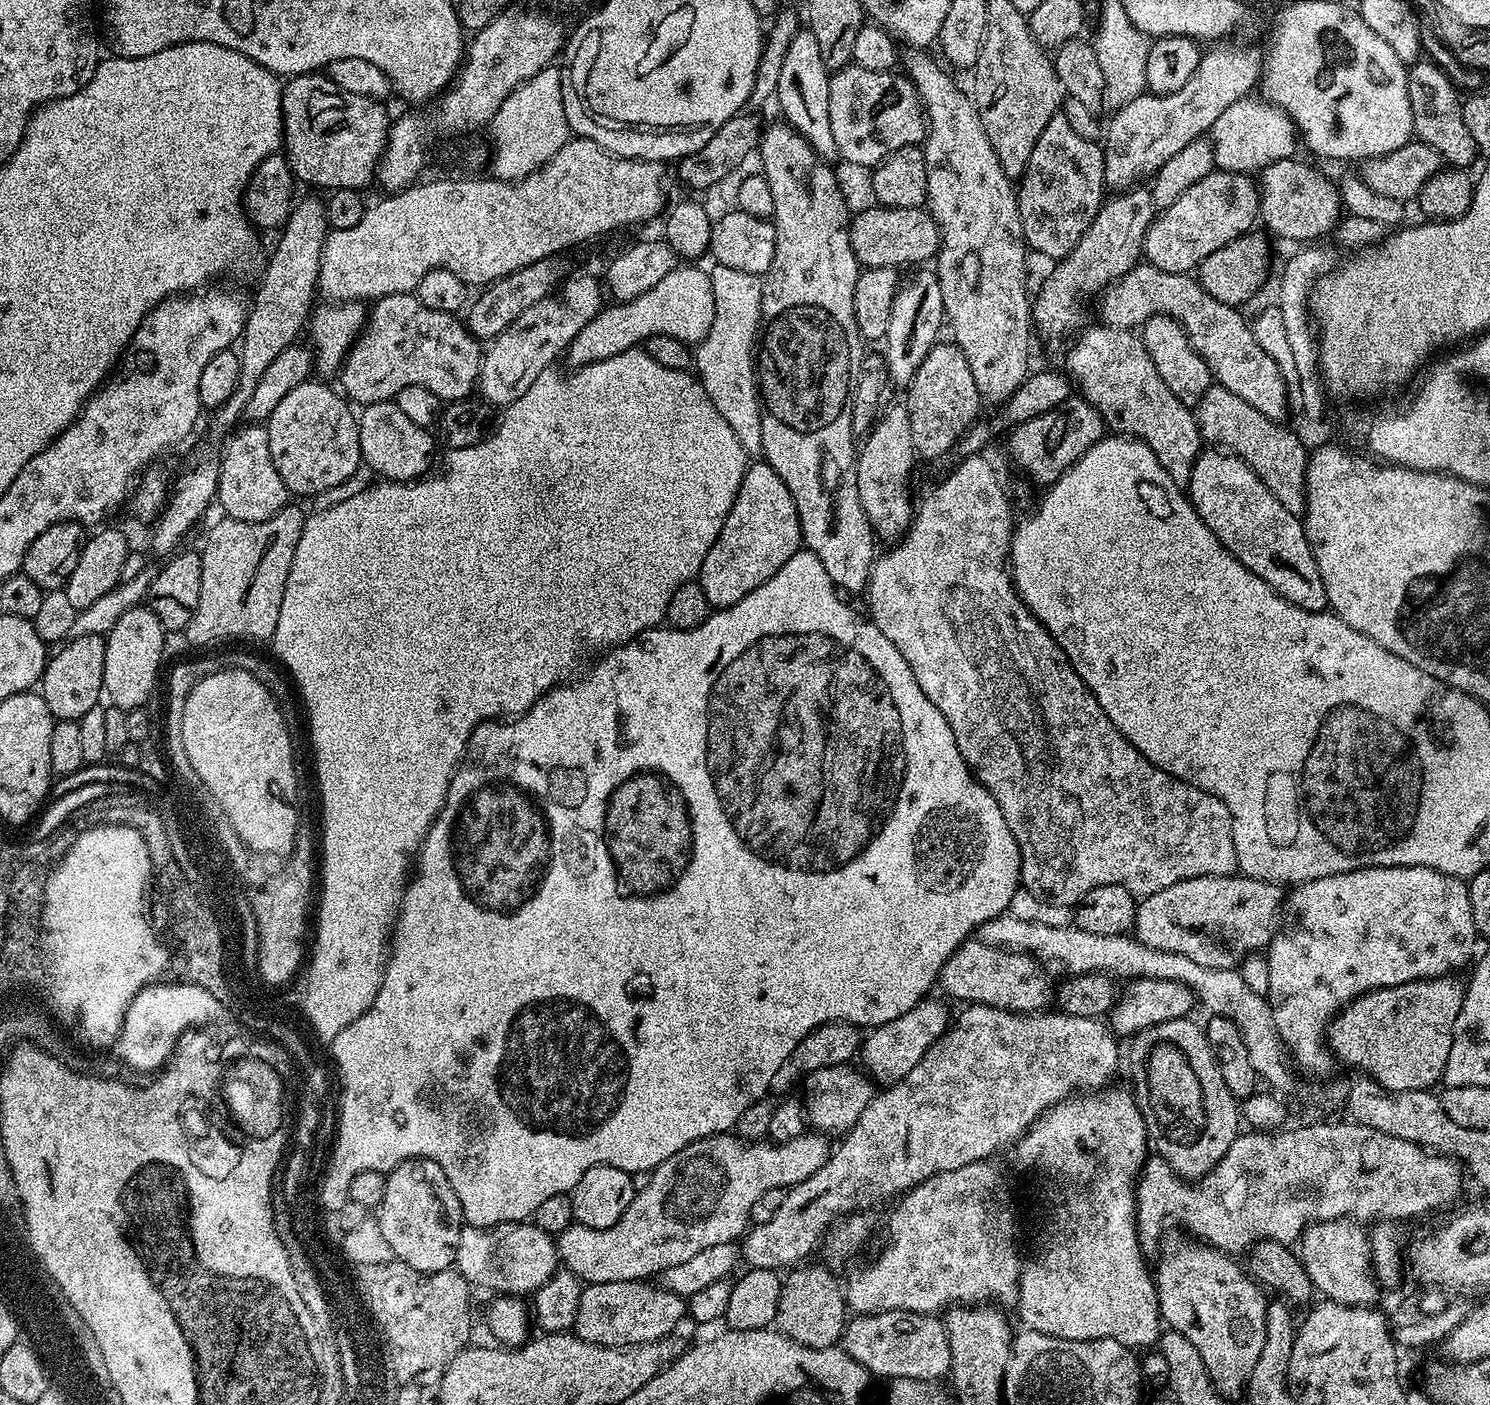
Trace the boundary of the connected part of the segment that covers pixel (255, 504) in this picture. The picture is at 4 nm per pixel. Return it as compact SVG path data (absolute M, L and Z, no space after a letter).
M252 422L237 427L227 437L220 454L220 477L216 487L216 500L224 507L223 515L238 522L266 522L277 516L289 503L288 488L274 470L274 458L270 458L270 438L263 423Z

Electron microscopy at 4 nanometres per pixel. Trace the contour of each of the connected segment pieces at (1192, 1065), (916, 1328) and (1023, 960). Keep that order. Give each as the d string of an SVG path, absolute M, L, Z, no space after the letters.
M1185 1018L1175 1020L1174 1022L1162 1022L1158 1026L1150 1026L1146 1030L1137 1032L1131 1037L1130 1044L1132 1049L1127 1049L1126 1060L1132 1063L1132 1084L1136 1104L1140 1107L1140 1113L1144 1119L1144 1124L1148 1127L1148 1139L1151 1147L1154 1149L1155 1155L1161 1156L1163 1160L1168 1162L1168 1165L1174 1169L1186 1181L1201 1180L1207 1172L1211 1172L1216 1164L1226 1154L1226 1150L1230 1150L1230 1146L1236 1141L1236 1137L1242 1132L1242 1108L1238 1103L1232 1091L1226 1086L1226 1082L1222 1078L1222 1070L1220 1069L1220 1061L1216 1059L1216 1050L1212 1043L1208 1041L1208 1033L1203 1027L1200 1028L1195 1024L1195 1019Z
M886 1310L885 1312L853 1315L845 1323L842 1347L846 1354L850 1354L850 1358L854 1358L854 1362L861 1364L873 1377L888 1376L889 1381L898 1378L914 1378L915 1380L940 1382L943 1376L945 1379L950 1373L950 1342L944 1329L944 1321L936 1314Z
M969 938L946 958L938 984L944 987L945 997L964 1000L965 1005L989 1004L1011 1012L1040 1014L1054 1000L1054 980L1052 984L1048 975L1049 969L1026 952L1011 952L1008 948L990 946L979 938Z

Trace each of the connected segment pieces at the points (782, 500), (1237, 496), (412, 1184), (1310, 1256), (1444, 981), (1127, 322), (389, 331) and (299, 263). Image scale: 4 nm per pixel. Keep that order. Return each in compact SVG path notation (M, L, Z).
M766 462L749 463L748 472L742 478L742 486L738 486L738 494L734 498L734 506L722 522L722 530L718 538L714 538L714 546L710 546L710 554L700 567L698 583L702 586L702 594L706 594L709 605L713 609L734 606L746 594L750 594L762 582L774 578L794 553L801 551L802 537L800 535L800 519L794 498L790 490L786 490L786 482L774 474L774 470Z
M1223 450L1201 451L1188 479L1186 495L1218 542L1222 542L1242 566L1258 574L1266 586L1286 598L1286 602L1311 612L1328 608L1326 586L1322 586L1318 575L1318 562L1304 533L1301 517L1290 514L1246 462Z
M404 1160L386 1175L386 1194L382 1194L382 1202L375 1219L381 1224L382 1235L387 1245L398 1254L406 1266L414 1266L419 1272L441 1272L453 1267L456 1263L458 1238L461 1228L465 1227L462 1206L458 1202L458 1194L450 1186L450 1178L433 1160Z
M1351 1218L1317 1220L1315 1224L1309 1224L1300 1236L1298 1255L1313 1289L1321 1297L1367 1308L1377 1303L1382 1288L1372 1271L1369 1233L1360 1228L1363 1227Z
M1455 975L1435 976L1433 980L1415 980L1393 988L1375 988L1356 1000L1351 1000L1328 1025L1326 1043L1335 1059L1352 1068L1361 1068L1369 1081L1377 1080L1385 1092L1422 1092L1435 1089L1441 1083L1446 1058L1450 1058L1454 1022L1464 1001L1463 979Z
M1147 262L1131 268L1120 280L1104 289L1100 300L1100 316L1110 328L1139 329L1155 316L1169 316L1184 327L1190 338L1190 346L1204 359L1215 383L1221 384L1230 394L1250 402L1254 410L1266 414L1266 418L1283 421L1288 412L1290 385L1278 370L1278 364L1258 342L1252 333L1252 325L1239 307L1232 307L1211 297L1203 289L1195 275L1167 273Z
M410 292L390 294L371 307L363 332L340 366L339 387L356 406L391 401L406 386L426 386L442 402L467 401L477 391L481 359L481 341L468 333L459 315L430 310Z
M304 198L295 203L290 218L279 233L279 236L281 235L280 240L277 242L264 270L264 276L256 292L254 302L251 301L248 317L244 323L244 333L241 334L238 341L240 354L238 386L234 386L234 394L230 394L230 398L226 398L226 402L222 406L211 409L210 416L212 416L212 432L214 435L221 436L221 438L227 437L237 427L246 410L246 402L250 402L251 396L254 395L254 389L257 388L258 382L262 382L266 370L274 363L274 358L278 358L278 354L282 354L282 350L286 350L292 344L297 343L299 336L296 335L303 328L305 331L306 321L314 308L314 304L311 304L312 298L313 296L315 298L319 287L321 252L324 249L328 229L325 203L322 200Z

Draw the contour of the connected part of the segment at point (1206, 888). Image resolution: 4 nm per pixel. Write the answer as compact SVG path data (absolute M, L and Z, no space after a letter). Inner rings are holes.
M1255 876L1186 878L1137 903L1134 935L1154 950L1186 954L1186 958L1202 966L1239 969L1248 952L1263 953L1272 943L1278 931L1276 915L1282 912L1285 896L1281 885L1257 880Z

